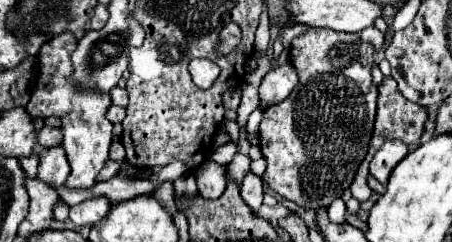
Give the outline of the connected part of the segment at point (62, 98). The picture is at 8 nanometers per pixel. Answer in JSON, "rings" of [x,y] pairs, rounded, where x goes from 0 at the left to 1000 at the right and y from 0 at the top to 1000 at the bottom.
{"rings":[[[142,128],[137,145],[111,161],[97,178],[97,194],[84,219],[84,326],[71,360],[66,417],[58,434],[58,459],[80,488],[75,467],[108,467],[111,483],[137,492],[137,550],[142,550],[142,616],[155,665],[155,723],[146,740],[150,781],[199,781],[212,764],[212,723],[230,690],[239,657],[239,607],[248,583],[248,508],[235,492],[235,467],[248,434],[248,409],[239,384],[221,376],[186,376],[177,368],[155,318],[159,318],[159,252],[155,227],[164,219],[173,186],[173,161],[164,136]]]}

